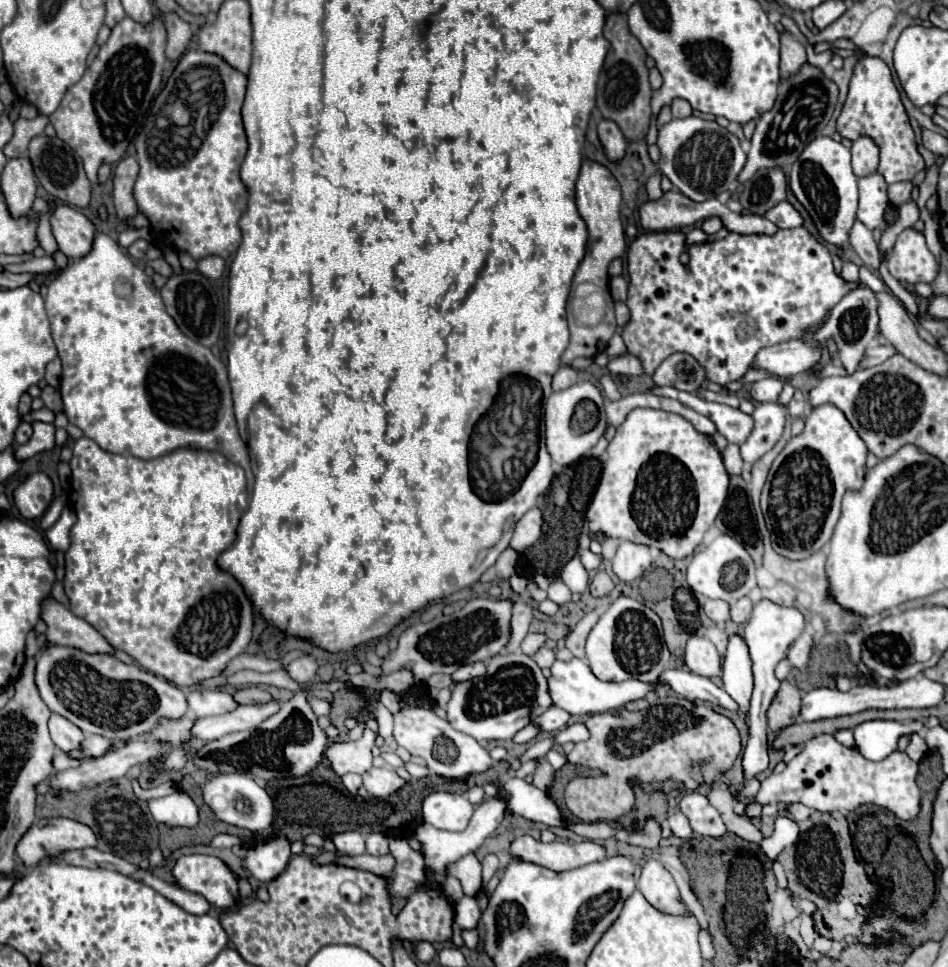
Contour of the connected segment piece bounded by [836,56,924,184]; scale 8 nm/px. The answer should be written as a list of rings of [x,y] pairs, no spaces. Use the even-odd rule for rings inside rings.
[[[864,56],[856,64],[854,76],[850,80],[848,98],[844,102],[842,114],[836,120],[836,130],[842,138],[848,140],[858,140],[862,136],[874,140],[874,144],[880,148],[878,172],[884,176],[886,184],[910,182],[916,176],[916,172],[924,168],[924,160],[918,154],[918,140],[910,126],[906,108],[900,100],[900,92],[894,84],[892,72],[880,58]]]

